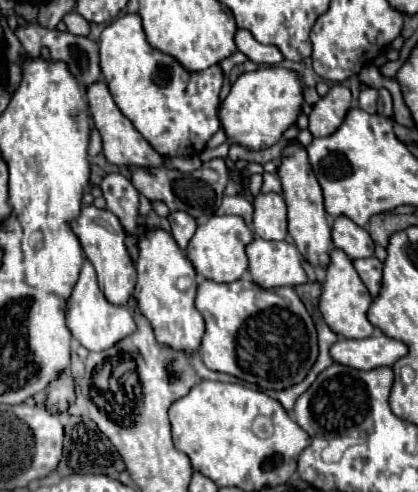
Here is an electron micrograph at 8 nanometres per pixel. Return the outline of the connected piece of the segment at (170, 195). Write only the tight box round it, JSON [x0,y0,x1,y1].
[129,158,229,218]

